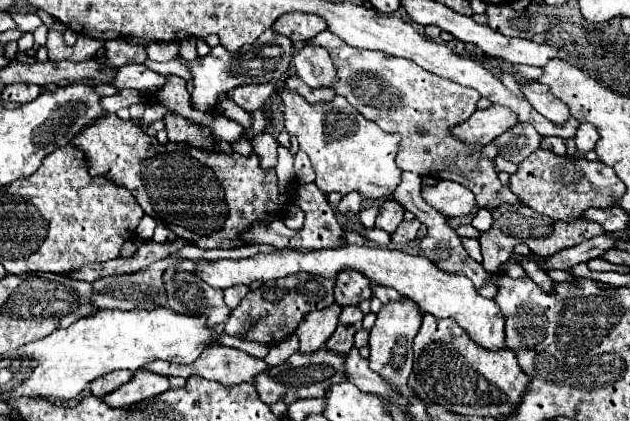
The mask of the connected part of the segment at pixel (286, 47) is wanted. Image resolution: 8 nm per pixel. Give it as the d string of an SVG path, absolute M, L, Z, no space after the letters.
M268 29L258 41L248 45L248 51L230 53L222 45L216 45L200 61L190 63L190 61L184 61L180 55L176 55L176 59L192 75L192 83L194 83L194 91L190 95L192 107L198 107L200 111L212 111L216 101L218 101L218 95L230 93L238 85L268 83L268 81L274 83L274 81L278 81L288 71L288 65L292 61L292 39L276 33L274 29Z

